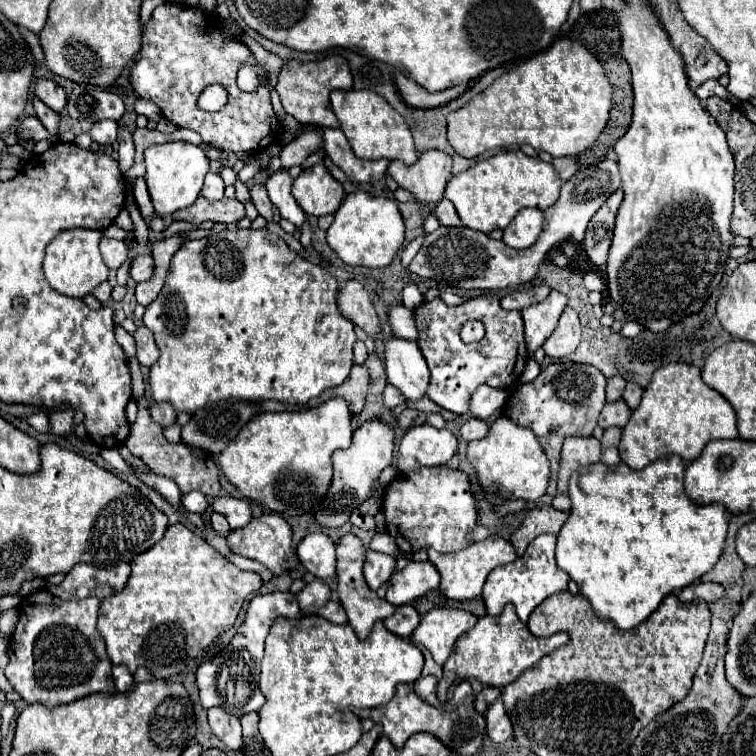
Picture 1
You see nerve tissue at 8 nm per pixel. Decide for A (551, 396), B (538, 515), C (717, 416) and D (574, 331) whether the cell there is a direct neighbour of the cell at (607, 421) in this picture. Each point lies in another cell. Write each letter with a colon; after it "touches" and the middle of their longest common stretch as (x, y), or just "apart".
A: touches (600, 413)
B: apart
C: touches (628, 419)
D: apart

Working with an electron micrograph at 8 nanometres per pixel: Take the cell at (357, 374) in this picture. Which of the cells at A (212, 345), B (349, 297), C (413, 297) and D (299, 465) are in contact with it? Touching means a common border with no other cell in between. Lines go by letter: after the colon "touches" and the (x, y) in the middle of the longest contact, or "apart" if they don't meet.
A: touches (332, 387)
B: apart
C: apart
D: touches (332, 398)

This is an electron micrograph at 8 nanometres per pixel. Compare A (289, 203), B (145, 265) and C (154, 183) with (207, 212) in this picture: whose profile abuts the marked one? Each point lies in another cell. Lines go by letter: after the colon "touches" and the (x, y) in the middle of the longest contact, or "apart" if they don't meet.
A: apart
B: apart
C: touches (185, 207)

